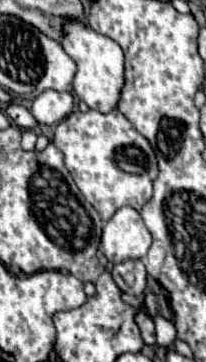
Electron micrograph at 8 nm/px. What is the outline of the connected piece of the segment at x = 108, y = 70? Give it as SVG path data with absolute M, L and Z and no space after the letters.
M64 19L62 33L62 47L78 65L72 83L74 93L92 109L98 109L102 113L114 109L116 101L120 99L120 85L124 85L124 53L120 45L110 37L94 31L86 25L86 21L80 19Z

